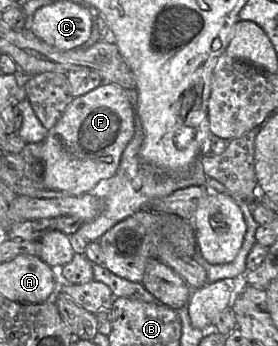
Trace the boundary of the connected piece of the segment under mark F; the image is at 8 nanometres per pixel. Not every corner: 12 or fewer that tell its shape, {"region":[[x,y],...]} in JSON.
{"region":[[127,89],[75,97],[44,139],[46,190],[98,193],[134,134]]}

